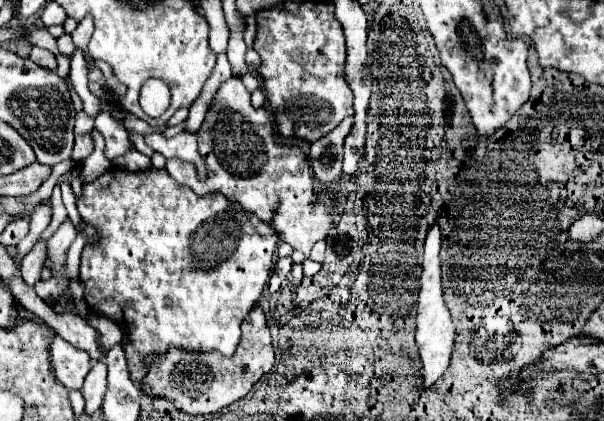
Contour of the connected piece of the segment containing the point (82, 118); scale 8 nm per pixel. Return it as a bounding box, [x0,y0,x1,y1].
[74,110,96,135]

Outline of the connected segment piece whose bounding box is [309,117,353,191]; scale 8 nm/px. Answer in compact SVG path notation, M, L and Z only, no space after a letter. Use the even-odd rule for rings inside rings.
M347 117L341 125L337 125L333 131L323 135L321 139L311 143L309 151L309 163L313 169L313 175L329 185L329 191L337 191L333 183L337 183L341 175L341 161L343 161L343 139L351 131L353 119Z

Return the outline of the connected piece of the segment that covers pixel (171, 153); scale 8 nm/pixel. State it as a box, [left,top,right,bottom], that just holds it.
[145,131,205,171]

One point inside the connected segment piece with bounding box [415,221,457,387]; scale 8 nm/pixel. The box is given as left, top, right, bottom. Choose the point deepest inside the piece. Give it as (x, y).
(436, 333)

